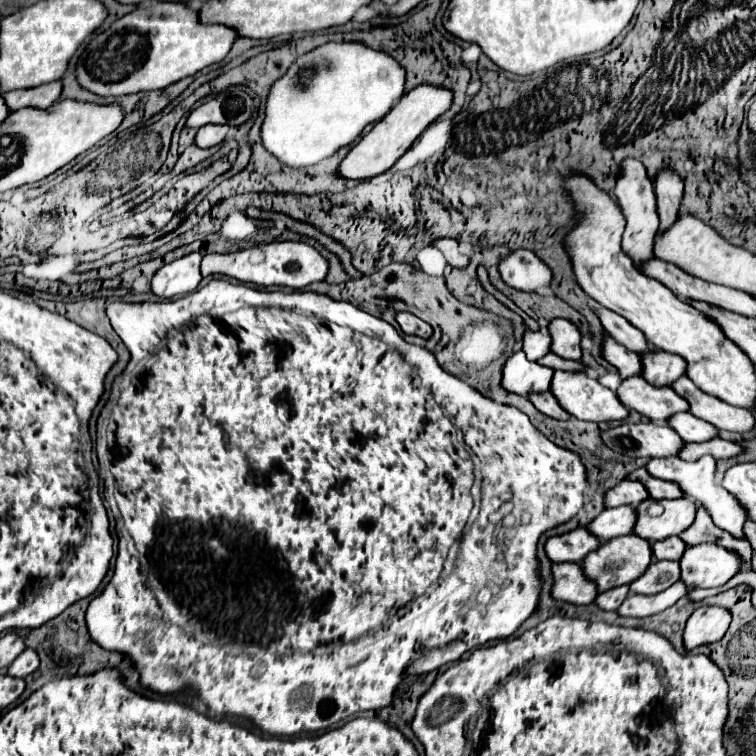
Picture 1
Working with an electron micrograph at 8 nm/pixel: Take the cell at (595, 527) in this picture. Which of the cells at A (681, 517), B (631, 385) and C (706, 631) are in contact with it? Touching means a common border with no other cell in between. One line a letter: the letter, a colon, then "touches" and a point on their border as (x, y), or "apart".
A: touches (635, 519)
B: apart
C: apart

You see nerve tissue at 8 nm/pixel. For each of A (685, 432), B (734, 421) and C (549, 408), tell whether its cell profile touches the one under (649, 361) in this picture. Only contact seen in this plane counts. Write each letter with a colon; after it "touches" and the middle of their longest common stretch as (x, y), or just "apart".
A: apart
B: touches (677, 378)
C: apart

